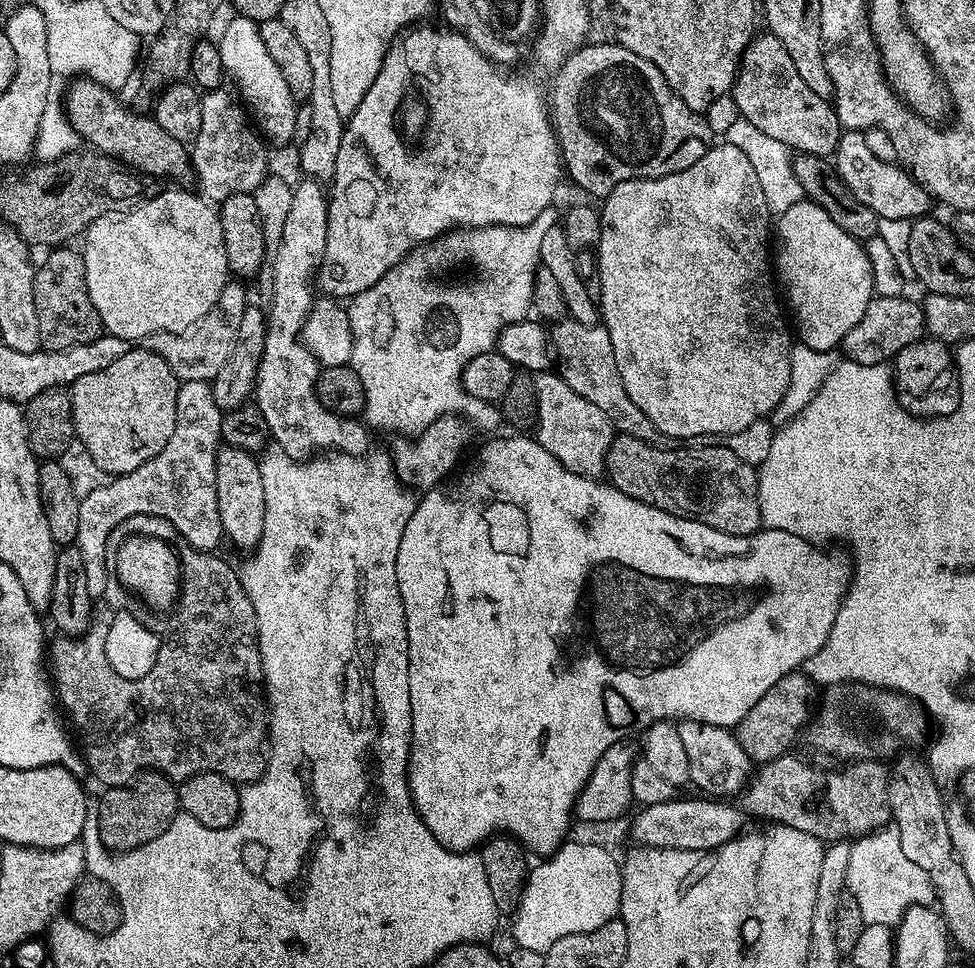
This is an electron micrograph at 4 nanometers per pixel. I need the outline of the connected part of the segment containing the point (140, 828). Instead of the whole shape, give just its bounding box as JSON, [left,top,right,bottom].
[94,770,180,854]

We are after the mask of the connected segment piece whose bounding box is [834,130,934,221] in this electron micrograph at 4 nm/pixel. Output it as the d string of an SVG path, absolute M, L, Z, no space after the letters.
M841 131L840 141L834 153L836 172L842 182L865 206L870 206L874 214L880 218L902 218L903 220L919 220L929 215L934 201L921 184L899 163L882 162L882 158L874 158L873 152L866 147L863 131Z

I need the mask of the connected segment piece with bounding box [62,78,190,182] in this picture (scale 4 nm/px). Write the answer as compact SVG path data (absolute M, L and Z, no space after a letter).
M76 78L69 84L72 85L68 88L68 97L62 100L64 113L85 145L98 144L99 148L115 152L118 160L145 177L165 176L172 180L168 182L180 182L184 175L189 175L190 152L185 141L170 138L155 118L151 115L139 116L116 97L119 95L113 89L104 88L96 80Z

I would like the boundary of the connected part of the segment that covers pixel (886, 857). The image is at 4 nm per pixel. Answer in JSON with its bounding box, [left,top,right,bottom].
[848,826,936,926]

